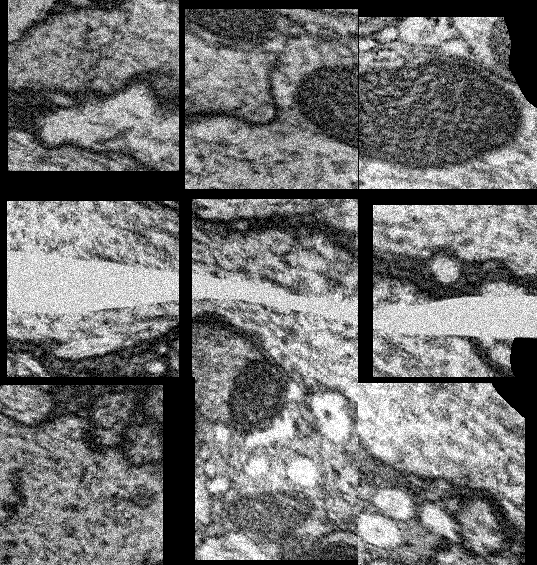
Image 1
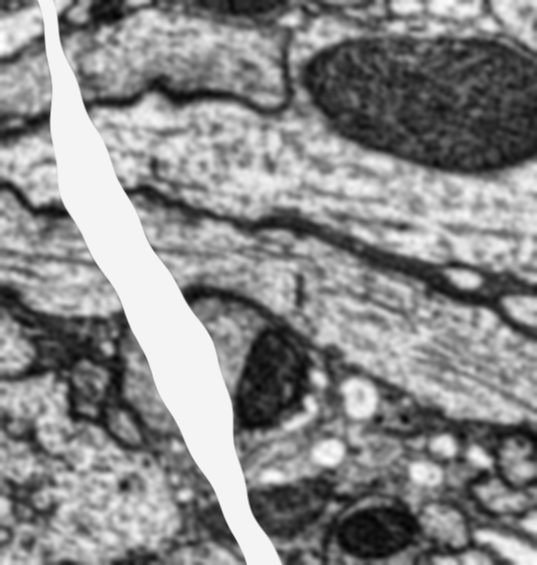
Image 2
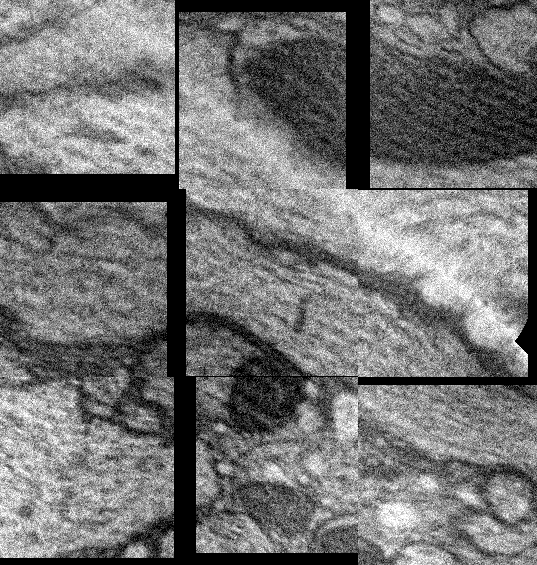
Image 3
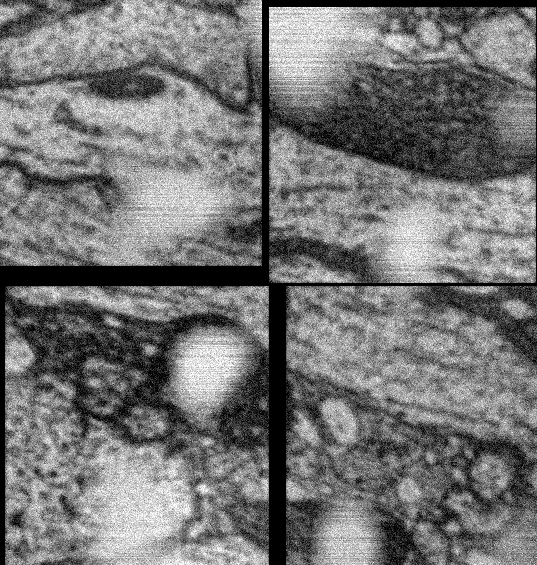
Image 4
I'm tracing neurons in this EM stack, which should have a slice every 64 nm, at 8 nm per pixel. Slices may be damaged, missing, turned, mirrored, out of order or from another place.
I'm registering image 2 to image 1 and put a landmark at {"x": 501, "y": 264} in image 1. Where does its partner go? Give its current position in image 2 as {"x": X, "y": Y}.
{"x": 518, "y": 274}

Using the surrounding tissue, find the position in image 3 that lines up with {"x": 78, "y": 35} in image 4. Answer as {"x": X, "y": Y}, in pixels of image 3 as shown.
{"x": 79, "y": 38}

